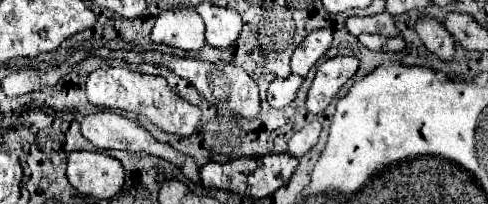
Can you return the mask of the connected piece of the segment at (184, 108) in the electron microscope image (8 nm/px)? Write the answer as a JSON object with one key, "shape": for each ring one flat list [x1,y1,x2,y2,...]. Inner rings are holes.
{"shape":[[109,67,93,71,87,79,87,99,95,107,141,113,161,131,179,137,193,135,201,119,201,109,183,101,181,97,175,97,175,93,171,93,171,87,167,85,167,81,163,81,163,77,141,75,129,71,127,67]]}

